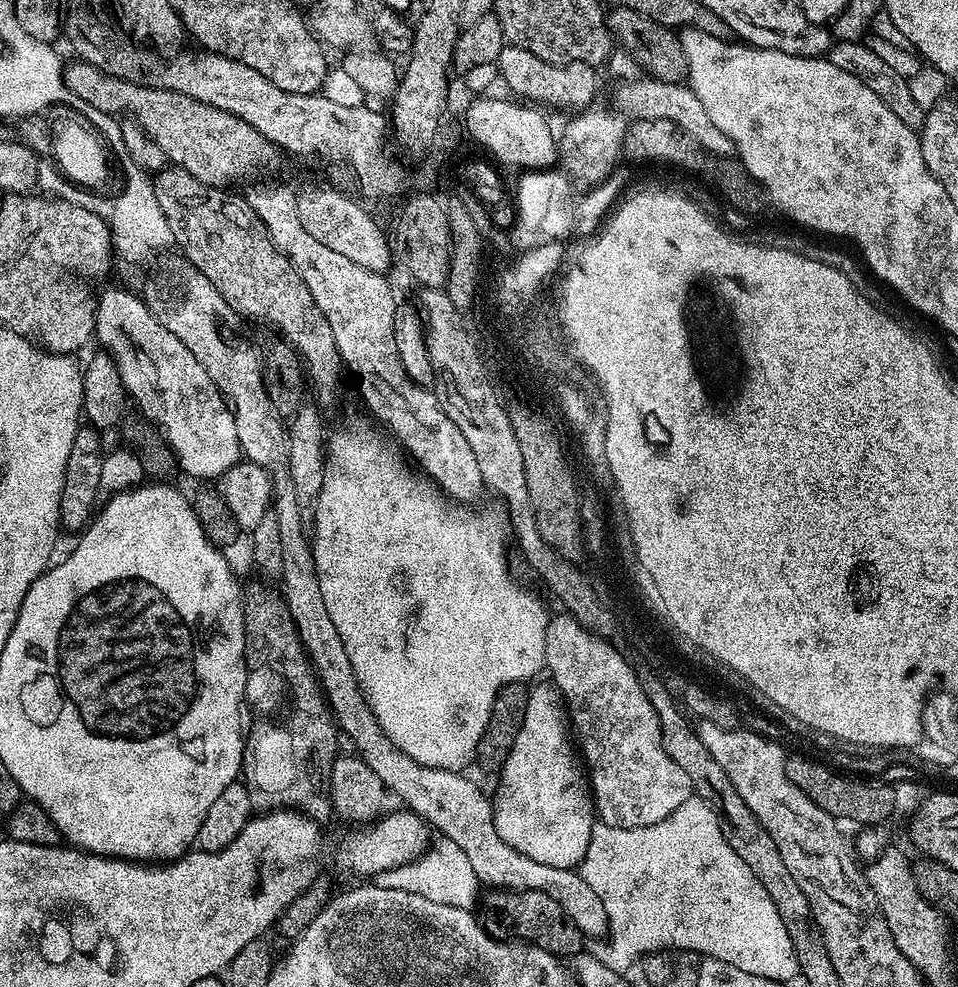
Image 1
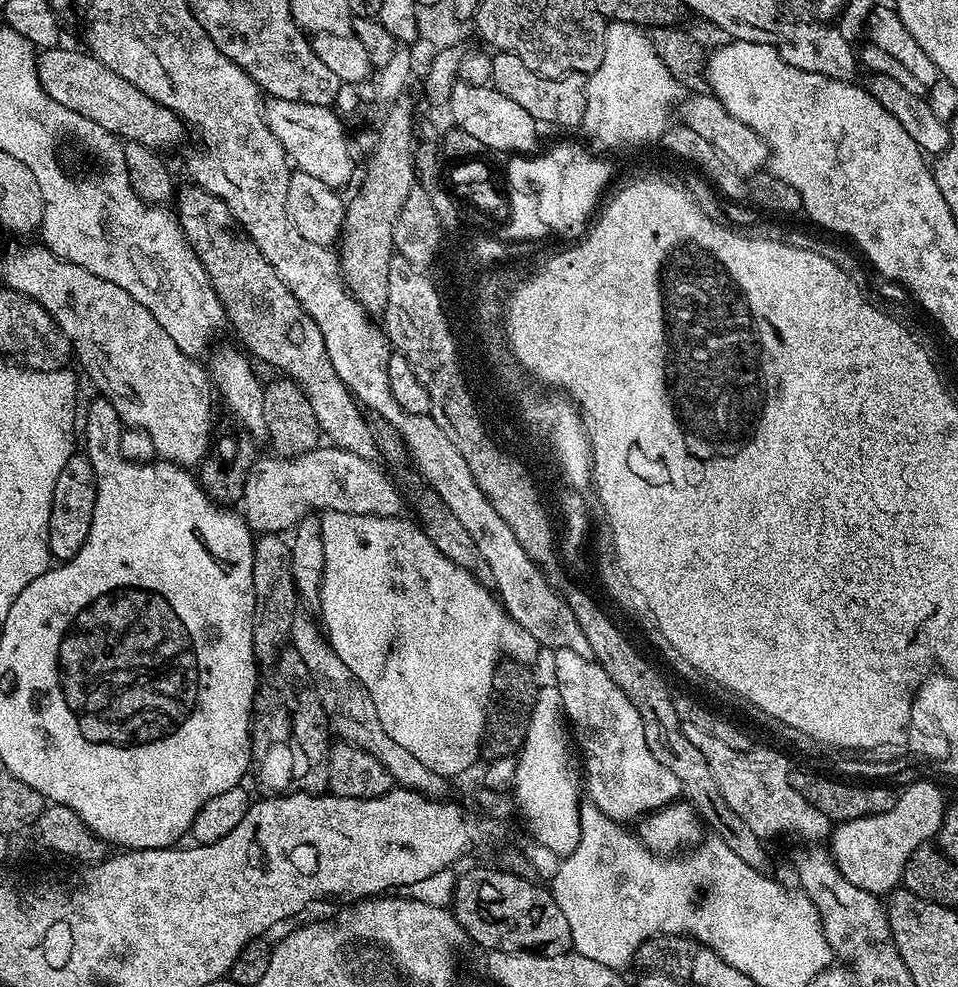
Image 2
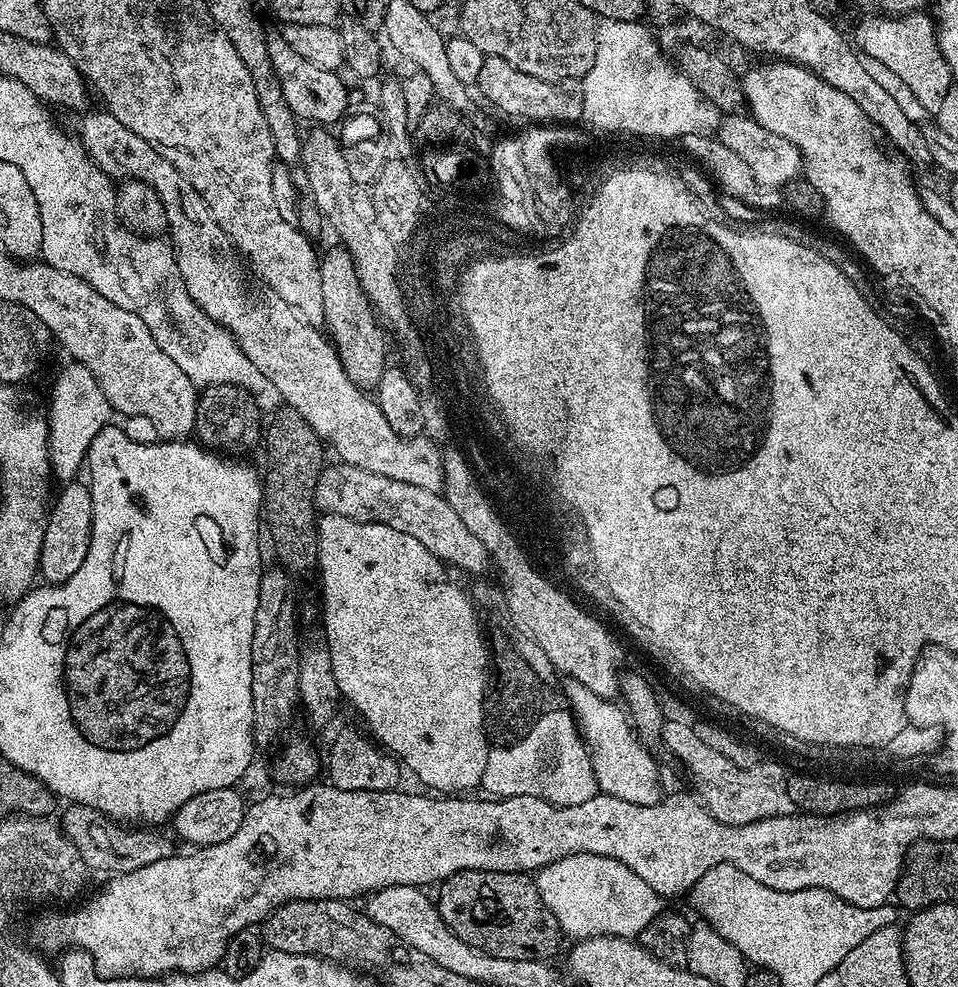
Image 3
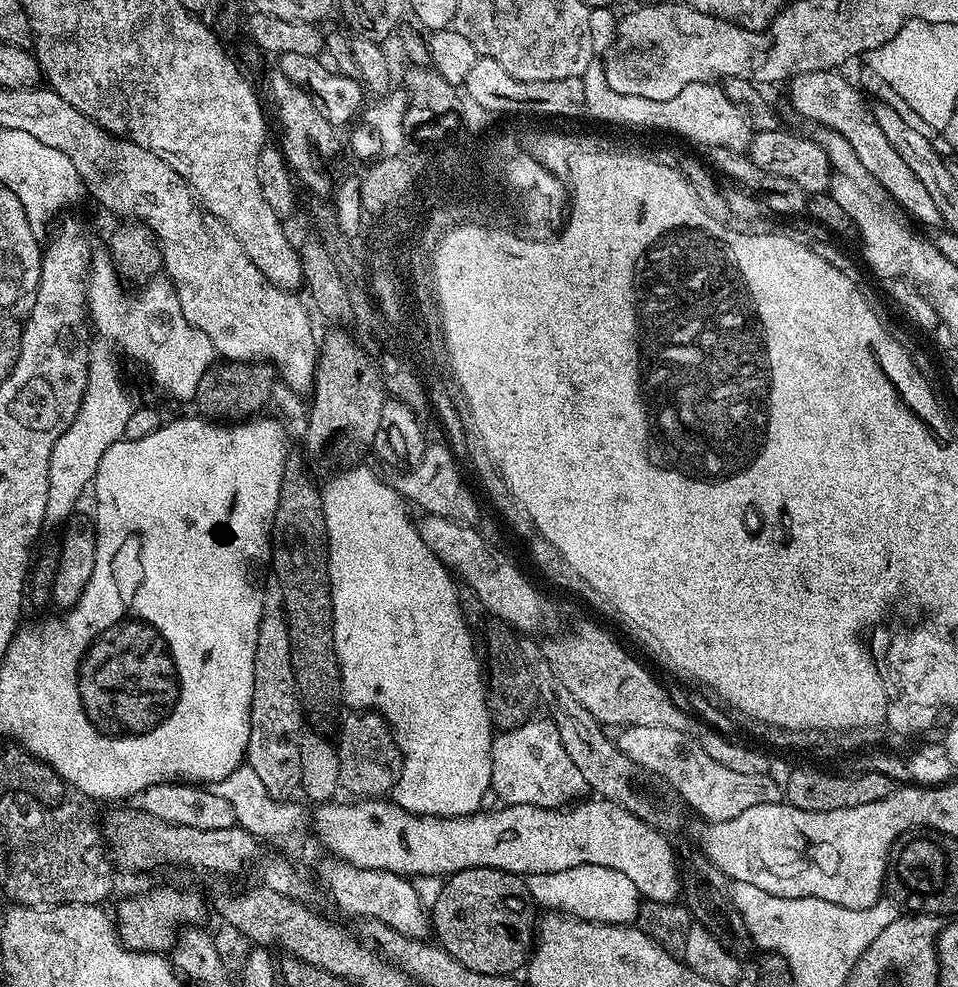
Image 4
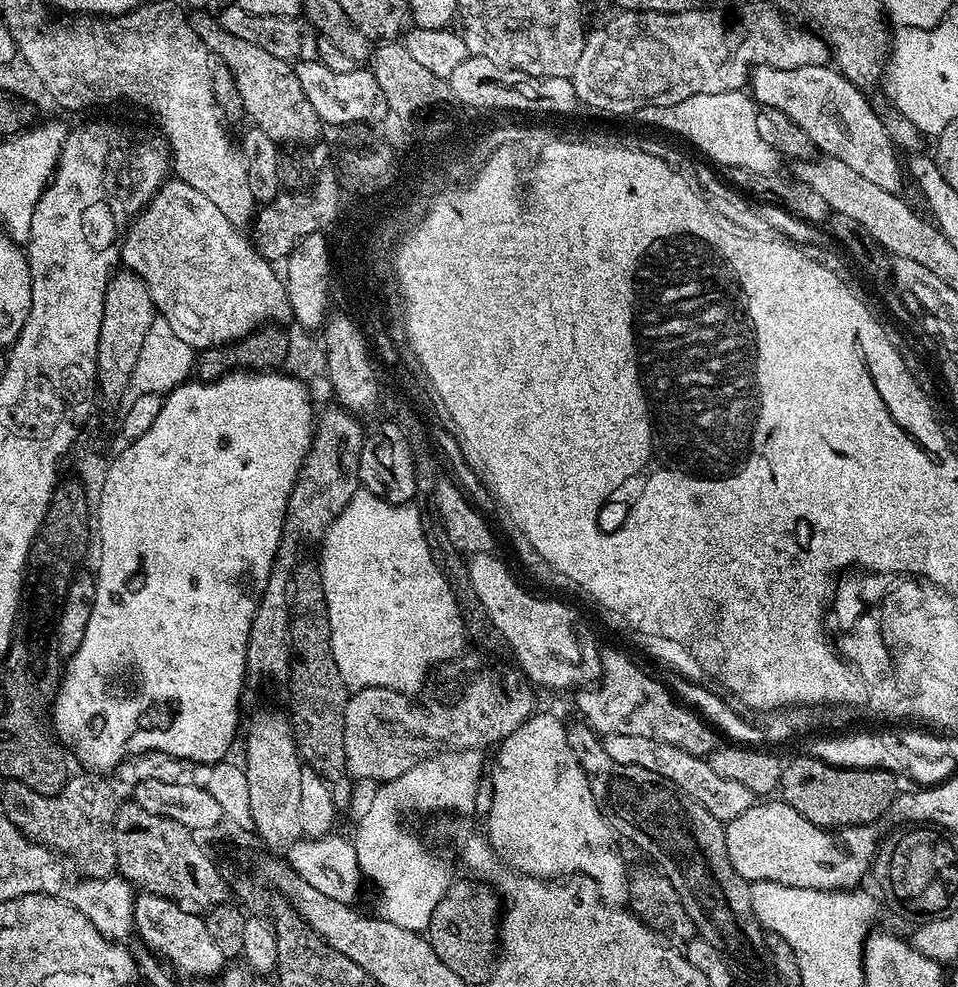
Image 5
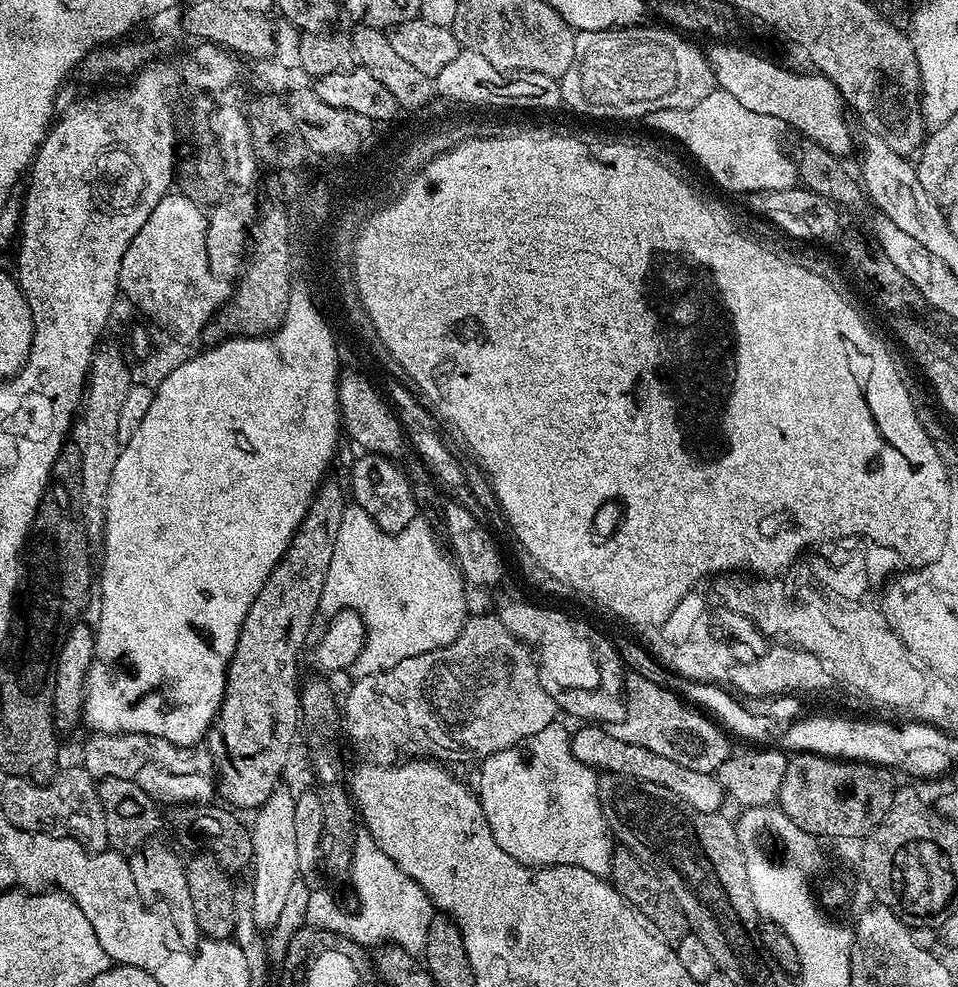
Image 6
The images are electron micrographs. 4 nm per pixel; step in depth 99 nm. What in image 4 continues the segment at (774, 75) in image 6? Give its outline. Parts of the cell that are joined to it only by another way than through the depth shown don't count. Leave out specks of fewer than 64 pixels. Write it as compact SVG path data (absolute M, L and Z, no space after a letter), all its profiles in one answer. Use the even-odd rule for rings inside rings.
M830 70L807 72L791 77L786 87L788 87L788 100L792 103L793 110L798 115L821 124L819 126L821 129L836 132L843 137L850 146L850 150L858 154L858 162L862 162L862 166L866 166L866 170L874 174L874 178L888 193L891 203L901 213L909 212L918 223L925 224L928 228L939 229L942 223L938 206L934 206L934 201L930 199L930 194L926 194L922 182L918 182L914 170L910 170L910 166L902 162L898 150L890 146L890 141L878 125L875 111L870 106L868 108L859 90L840 74L842 73L839 71Z

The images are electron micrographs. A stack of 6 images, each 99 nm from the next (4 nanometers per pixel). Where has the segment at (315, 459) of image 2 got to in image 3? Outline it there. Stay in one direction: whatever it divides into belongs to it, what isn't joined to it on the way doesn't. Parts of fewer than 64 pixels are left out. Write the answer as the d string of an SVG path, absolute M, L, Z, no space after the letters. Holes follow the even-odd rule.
M343 462L329 463L321 472L316 487L316 507L321 513L334 516L345 516L363 524L385 524L402 534L410 534L410 538L418 538L430 554L434 554L445 565L453 564L464 572L484 572L490 568L490 557L486 546L466 530L462 518L454 514L450 502L440 492L431 492L422 486L410 486L406 482L394 482L394 478L385 478L382 474L370 474L370 470L362 470L358 466L350 466Z

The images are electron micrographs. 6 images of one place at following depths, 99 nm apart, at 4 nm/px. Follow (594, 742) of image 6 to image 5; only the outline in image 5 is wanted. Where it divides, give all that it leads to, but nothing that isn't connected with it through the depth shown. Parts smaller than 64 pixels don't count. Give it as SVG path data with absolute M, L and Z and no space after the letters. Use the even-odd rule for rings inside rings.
M615 732L603 737L603 742L606 754L610 754L614 762L622 762L622 766L642 766L642 770L650 770L666 778L681 792L697 800L706 810L710 810L710 814L714 814L714 818L722 822L738 818L738 814L751 808L754 803L754 794L746 786L742 786L742 782L733 782L731 778L722 778L722 774L714 774L705 757L690 754L678 746L646 738L639 732Z

